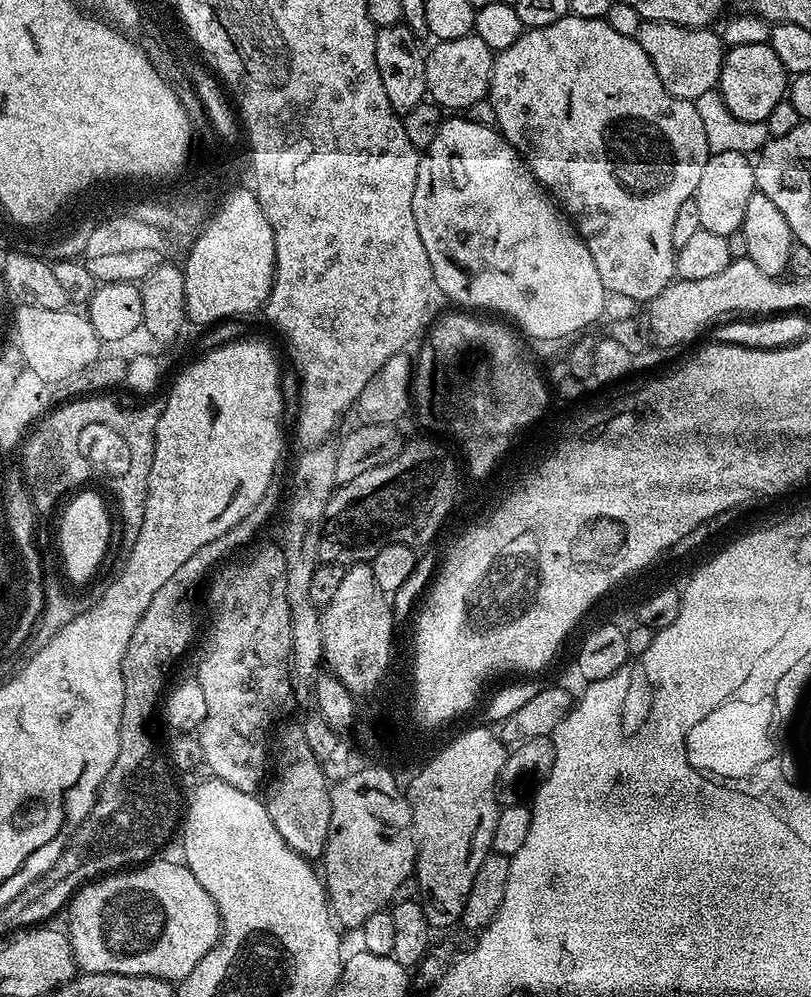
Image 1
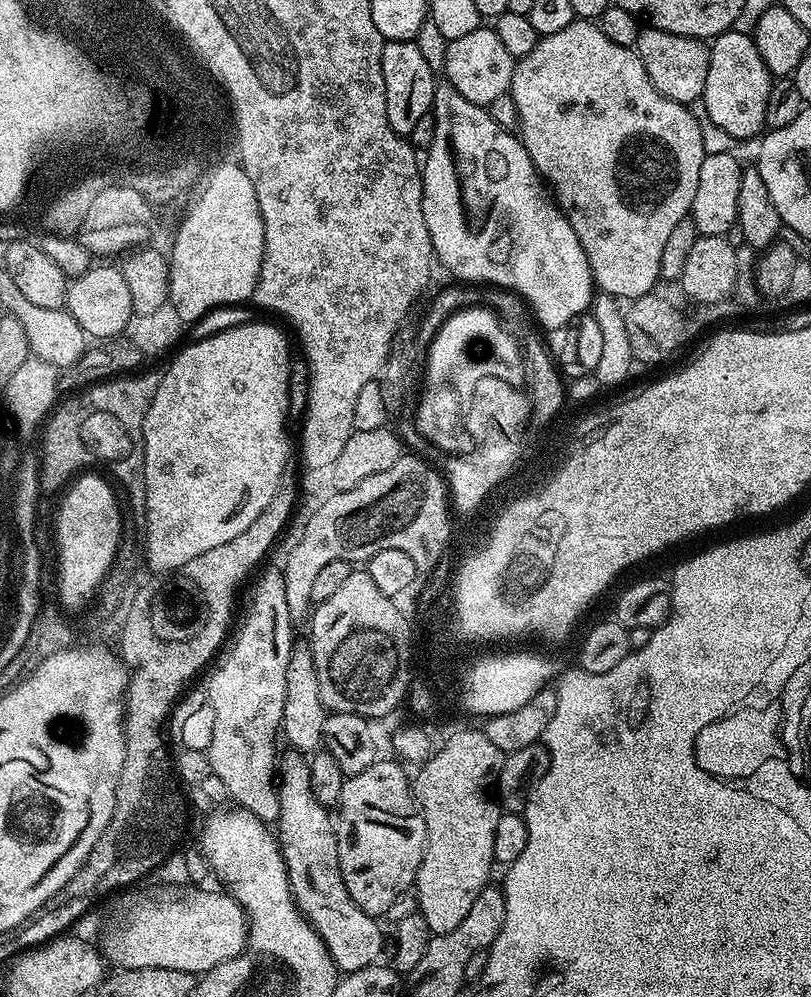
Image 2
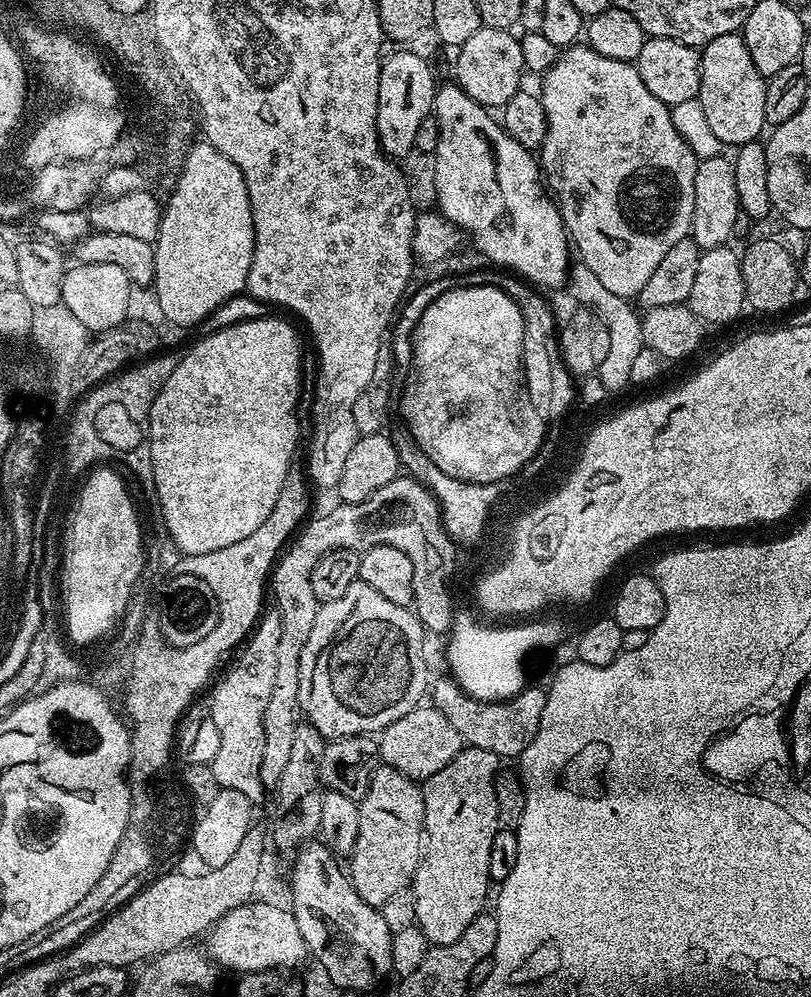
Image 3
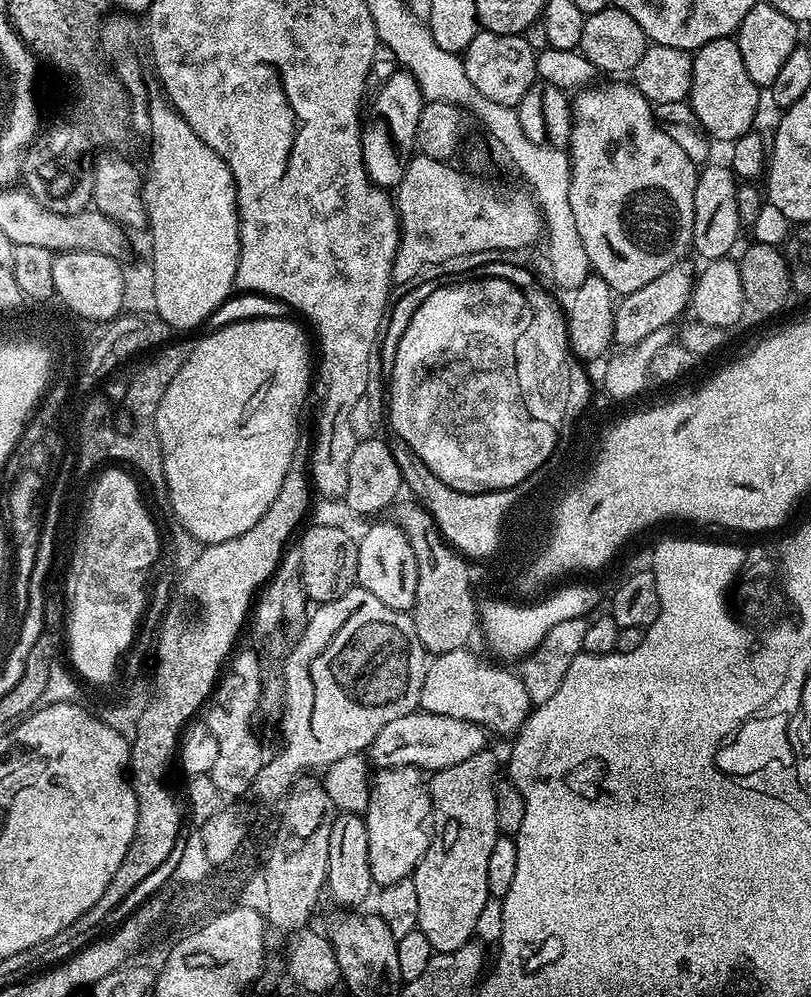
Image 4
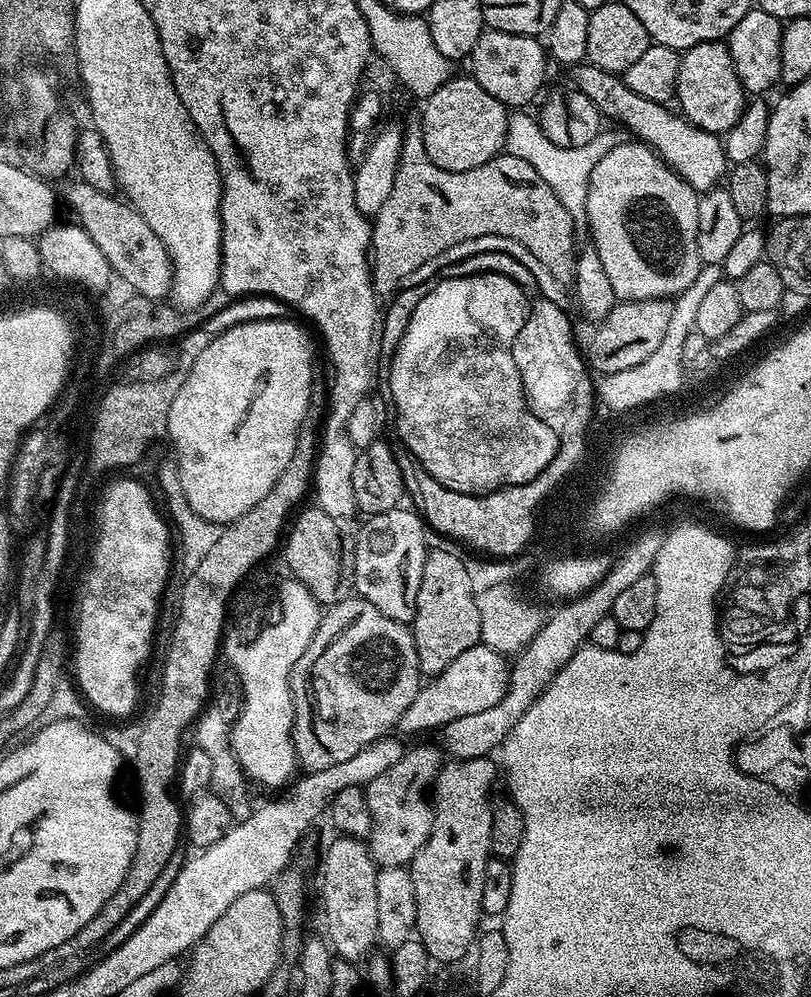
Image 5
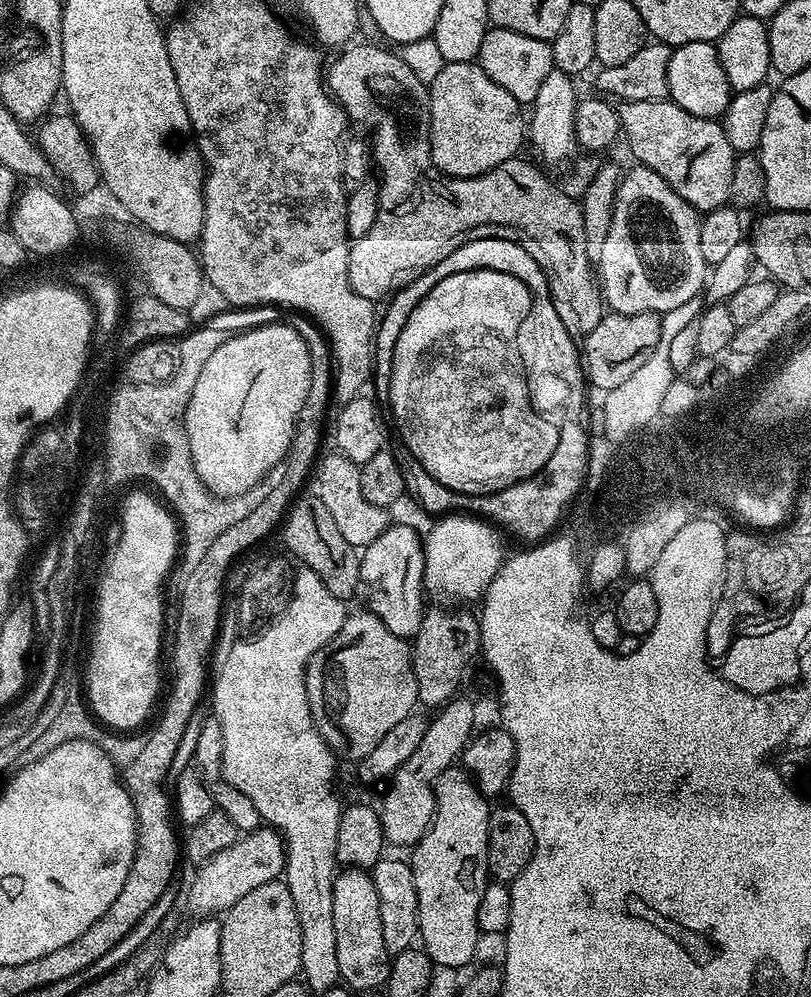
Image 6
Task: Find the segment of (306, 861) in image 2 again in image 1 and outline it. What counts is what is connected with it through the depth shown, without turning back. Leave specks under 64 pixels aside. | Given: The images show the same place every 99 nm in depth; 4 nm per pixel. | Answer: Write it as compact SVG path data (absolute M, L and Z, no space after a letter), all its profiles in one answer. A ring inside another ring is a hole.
M300 726L288 728L280 736L280 749L274 752L274 767L270 772L270 783L267 785L268 796L266 803L268 813L282 838L300 856L305 858L323 857L326 838L330 830L330 806L332 805L332 794L330 791L329 777L324 776L322 768L318 766L318 761L314 758L313 751L310 750L309 743L306 742L303 730Z

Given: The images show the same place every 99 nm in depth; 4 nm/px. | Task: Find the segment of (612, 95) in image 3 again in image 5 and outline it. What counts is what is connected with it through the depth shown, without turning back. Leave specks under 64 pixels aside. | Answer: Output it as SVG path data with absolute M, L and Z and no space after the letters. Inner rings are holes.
M639 142L614 146L594 166L586 194L584 220L592 231L591 247L598 250L606 278L614 286L617 301L675 298L698 278L702 263L698 254L698 206L700 196L653 148Z

